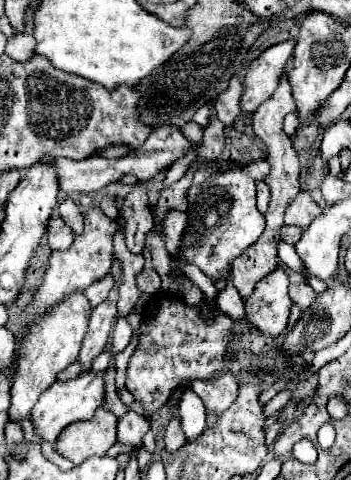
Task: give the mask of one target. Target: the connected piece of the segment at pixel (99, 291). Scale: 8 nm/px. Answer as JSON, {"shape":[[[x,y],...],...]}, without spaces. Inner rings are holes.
{"shape":[[[108,273],[108,275],[104,275],[104,279],[98,279],[96,283],[92,283],[84,291],[84,295],[90,299],[92,307],[96,307],[98,303],[102,303],[108,297],[108,293],[114,289],[114,285],[116,285],[116,279],[112,279],[112,273]]]}

